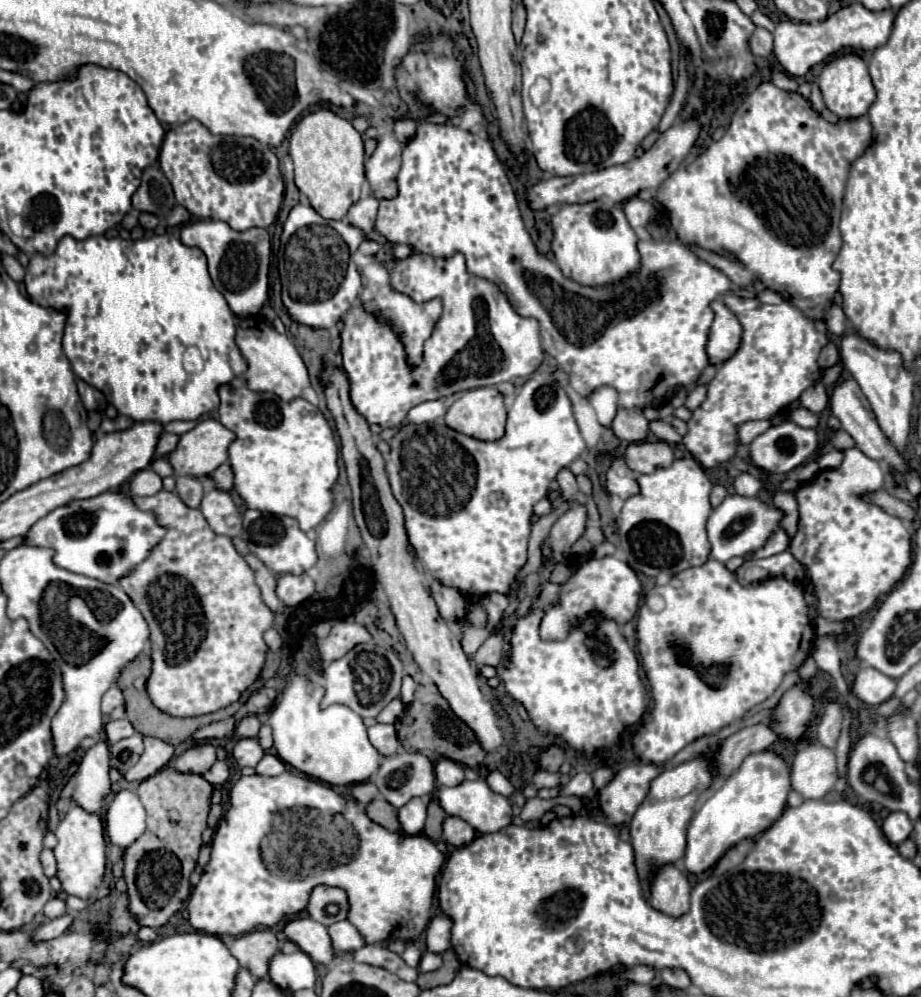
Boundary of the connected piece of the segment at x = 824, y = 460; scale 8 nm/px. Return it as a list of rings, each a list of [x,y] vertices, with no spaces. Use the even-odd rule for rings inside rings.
[[[825,452],[819,458],[819,468],[821,470],[837,470],[843,462],[843,452]]]

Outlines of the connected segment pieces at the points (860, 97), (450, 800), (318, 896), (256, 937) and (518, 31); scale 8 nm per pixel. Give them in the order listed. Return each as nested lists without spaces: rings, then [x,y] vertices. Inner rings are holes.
[[[847,54],[847,56],[841,56],[841,58],[831,60],[823,68],[823,72],[819,74],[817,84],[821,88],[825,106],[837,118],[861,118],[861,116],[867,114],[867,110],[875,102],[875,88],[873,88],[869,70],[867,70],[865,62],[859,56],[855,56],[855,54]]]
[[[463,780],[457,786],[439,786],[435,792],[435,800],[439,802],[439,806],[445,810],[447,816],[459,816],[465,822],[469,822],[477,832],[481,834],[489,834],[489,832],[499,832],[501,828],[511,824],[513,812],[511,812],[511,804],[505,796],[493,792],[485,780]]]
[[[317,886],[311,892],[311,902],[307,906],[307,912],[313,920],[325,926],[331,926],[333,922],[339,922],[339,920],[347,920],[347,914],[349,914],[347,892],[341,888]]]
[[[253,930],[231,944],[231,954],[255,978],[267,976],[267,962],[275,952],[279,952],[279,940],[271,930]]]
[[[517,2],[513,8],[513,34],[517,42],[523,36],[523,28],[525,28],[525,6],[523,2]]]

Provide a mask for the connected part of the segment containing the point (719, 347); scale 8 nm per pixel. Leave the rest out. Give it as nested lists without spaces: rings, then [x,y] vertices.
[[[715,300],[711,308],[715,312],[715,320],[711,324],[711,338],[707,342],[707,354],[709,354],[709,362],[717,364],[717,362],[727,360],[737,350],[741,342],[741,324],[721,300]]]

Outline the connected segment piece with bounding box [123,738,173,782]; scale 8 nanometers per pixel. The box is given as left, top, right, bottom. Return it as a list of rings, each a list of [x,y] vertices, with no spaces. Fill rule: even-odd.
[[[143,738],[143,742],[145,742],[145,752],[141,754],[139,762],[123,774],[127,782],[143,782],[145,778],[165,768],[173,758],[173,748],[167,742],[157,738]]]

